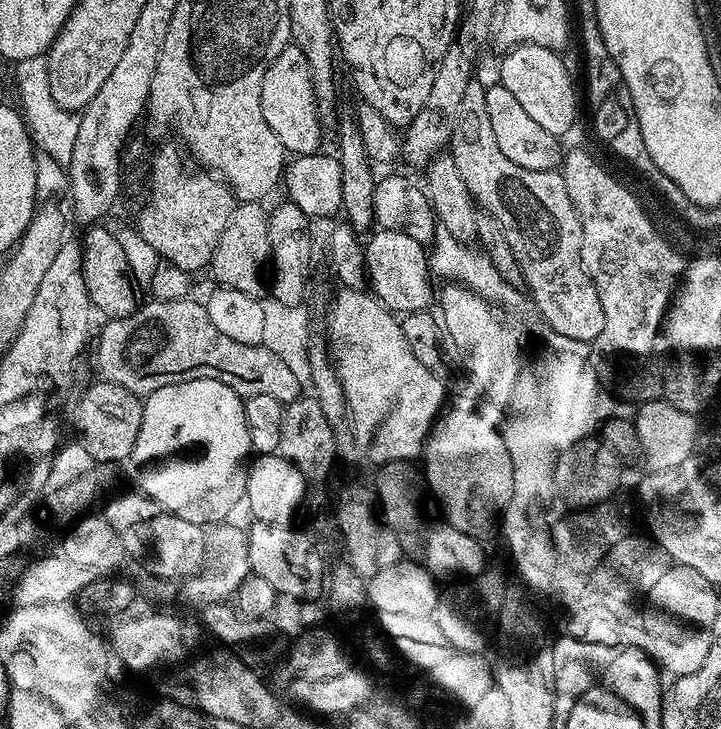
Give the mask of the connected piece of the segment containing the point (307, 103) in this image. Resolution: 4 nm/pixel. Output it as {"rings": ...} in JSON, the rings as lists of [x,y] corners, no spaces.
{"rings":[[[288,43],[268,64],[266,78],[262,78],[262,118],[266,118],[266,126],[278,134],[278,142],[282,142],[285,153],[293,157],[310,156],[321,151],[320,127],[322,121],[316,108],[314,86],[310,78],[310,62],[298,45]]]}

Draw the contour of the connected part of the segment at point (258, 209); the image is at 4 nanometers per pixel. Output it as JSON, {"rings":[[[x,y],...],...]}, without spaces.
{"rings":[[[240,202],[235,205],[226,222],[226,230],[222,230],[222,238],[218,238],[218,246],[212,255],[210,273],[215,283],[222,288],[242,290],[242,294],[263,297],[266,292],[266,273],[270,268],[270,226],[268,225],[267,207],[260,202]]]}

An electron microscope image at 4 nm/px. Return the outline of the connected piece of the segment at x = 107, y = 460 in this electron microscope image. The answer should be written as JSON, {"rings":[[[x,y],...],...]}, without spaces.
{"rings":[[[97,379],[95,383],[81,394],[76,404],[76,413],[72,416],[72,424],[76,427],[75,439],[102,466],[119,465],[127,460],[130,450],[134,450],[138,442],[144,400],[130,394],[130,390],[122,390],[122,386],[114,386],[114,382]]]}

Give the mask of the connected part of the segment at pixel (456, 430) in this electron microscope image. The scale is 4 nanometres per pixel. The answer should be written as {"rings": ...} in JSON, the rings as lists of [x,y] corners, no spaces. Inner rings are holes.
{"rings":[[[450,408],[432,425],[424,441],[422,476],[444,511],[443,519],[454,526],[454,530],[485,538],[495,524],[497,527],[498,513],[512,496],[514,466],[510,462],[510,450],[506,450],[501,429],[495,428],[486,417],[468,408]]]}

